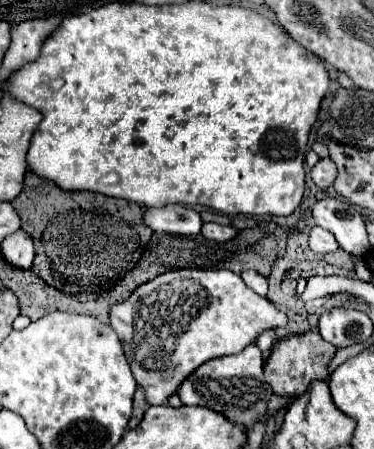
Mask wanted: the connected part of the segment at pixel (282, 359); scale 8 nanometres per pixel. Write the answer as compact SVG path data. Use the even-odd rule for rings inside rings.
M305 331L305 333L289 337L289 339L279 339L273 345L269 359L265 361L265 367L263 367L265 379L273 387L275 395L299 397L309 387L311 381L315 381L315 379L329 381L329 377L331 377L329 363L335 357L335 351L337 351L337 347L323 341L323 337L317 331Z

